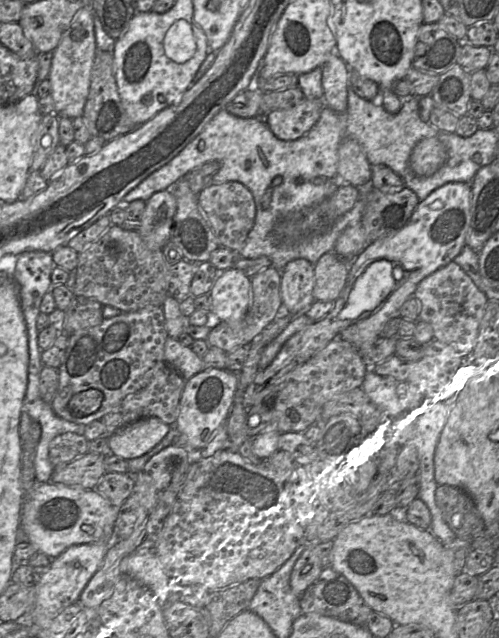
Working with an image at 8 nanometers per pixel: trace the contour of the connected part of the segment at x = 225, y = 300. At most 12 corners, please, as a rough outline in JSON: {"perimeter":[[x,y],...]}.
{"perimeter":[[221,271],[211,291],[212,318],[242,320],[251,304],[251,278]]}

